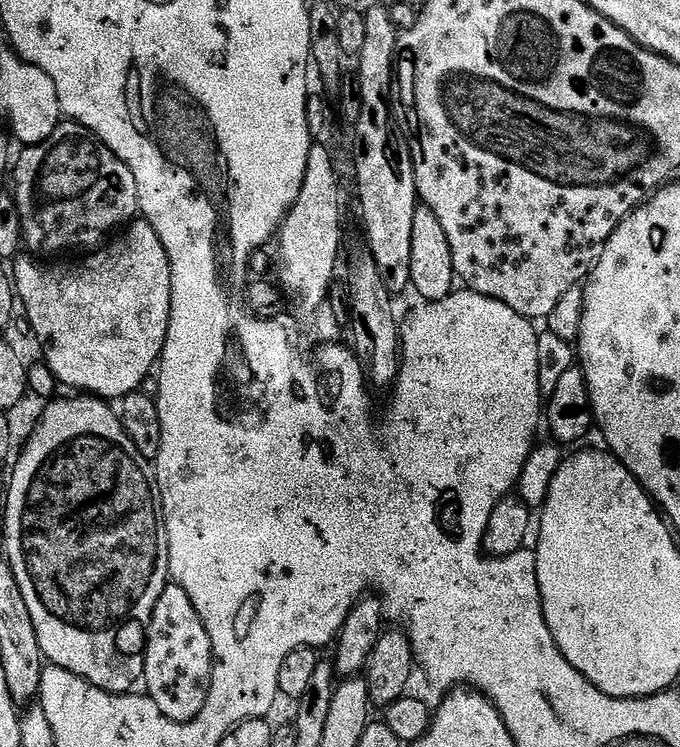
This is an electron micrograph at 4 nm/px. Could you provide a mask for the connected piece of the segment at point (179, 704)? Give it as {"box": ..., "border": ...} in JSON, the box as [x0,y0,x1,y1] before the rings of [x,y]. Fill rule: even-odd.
{"box":[144,604,227,723],"border":[[[190,604],[166,605],[159,605],[148,622],[147,646],[144,648],[144,665],[151,686],[148,694],[167,717],[176,723],[186,723],[205,713],[214,674],[217,675],[227,649],[226,634],[215,620],[206,626],[201,616],[194,614]],[[171,622],[175,628],[170,632],[170,638],[164,633],[164,626]]]}

